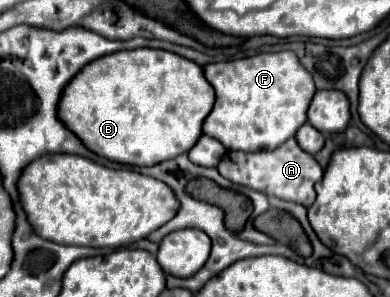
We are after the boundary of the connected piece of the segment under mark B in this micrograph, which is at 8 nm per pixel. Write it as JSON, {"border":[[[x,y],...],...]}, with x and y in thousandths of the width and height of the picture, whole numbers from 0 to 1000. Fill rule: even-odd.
{"border":[[[346,162],[290,175],[259,189],[254,202],[238,202],[233,215],[218,215],[218,229],[197,242],[167,290],[151,330],[146,384],[156,411],[192,458],[203,458],[233,512],[315,552],[387,559],[485,512],[521,451],[515,424],[531,384],[541,377],[546,350],[546,290],[531,276],[521,229],[510,215],[444,175]]]}

